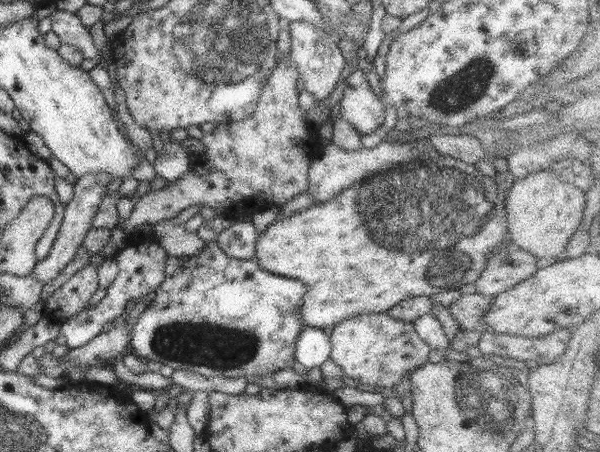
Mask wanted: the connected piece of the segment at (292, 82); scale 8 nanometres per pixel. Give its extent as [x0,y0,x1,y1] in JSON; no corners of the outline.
[119,56,322,233]

